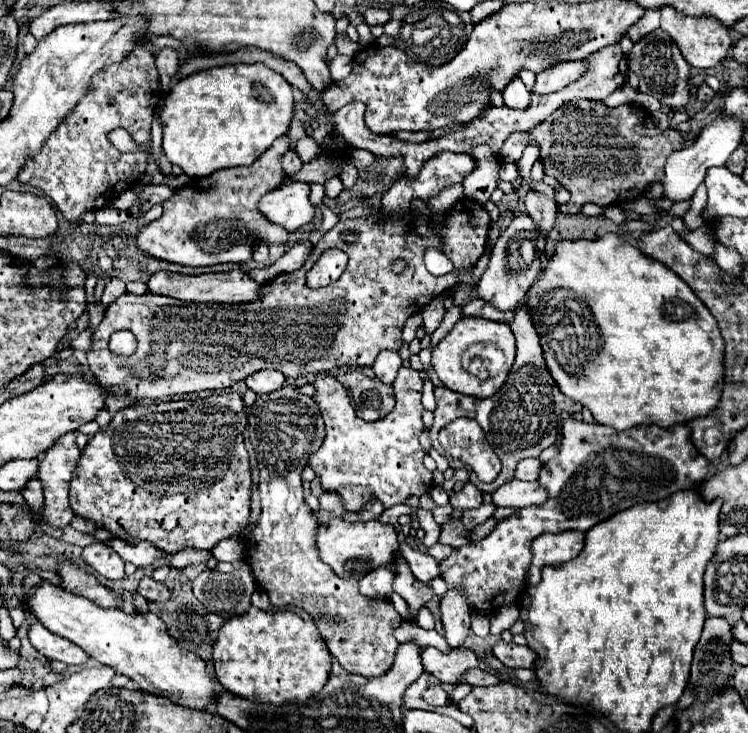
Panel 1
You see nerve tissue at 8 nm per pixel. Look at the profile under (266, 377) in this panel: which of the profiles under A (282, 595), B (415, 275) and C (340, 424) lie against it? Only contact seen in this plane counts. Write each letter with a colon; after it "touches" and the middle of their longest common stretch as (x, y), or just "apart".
A: touches (271, 391)
B: touches (267, 368)
C: apart

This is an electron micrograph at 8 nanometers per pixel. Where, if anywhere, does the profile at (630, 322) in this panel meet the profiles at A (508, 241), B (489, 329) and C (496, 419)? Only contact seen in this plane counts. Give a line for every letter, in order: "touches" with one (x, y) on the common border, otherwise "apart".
A: touches (535, 280)
B: apart
C: touches (545, 359)

